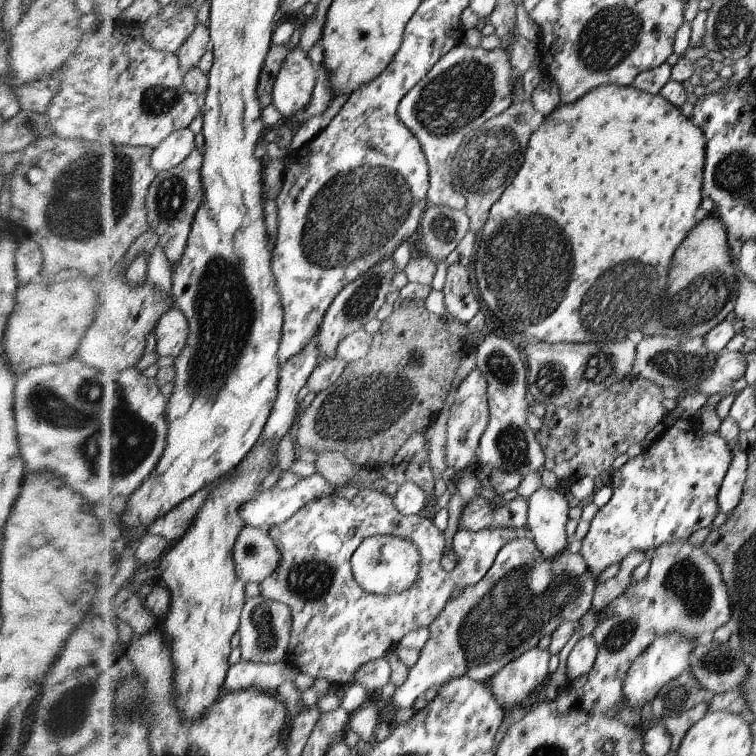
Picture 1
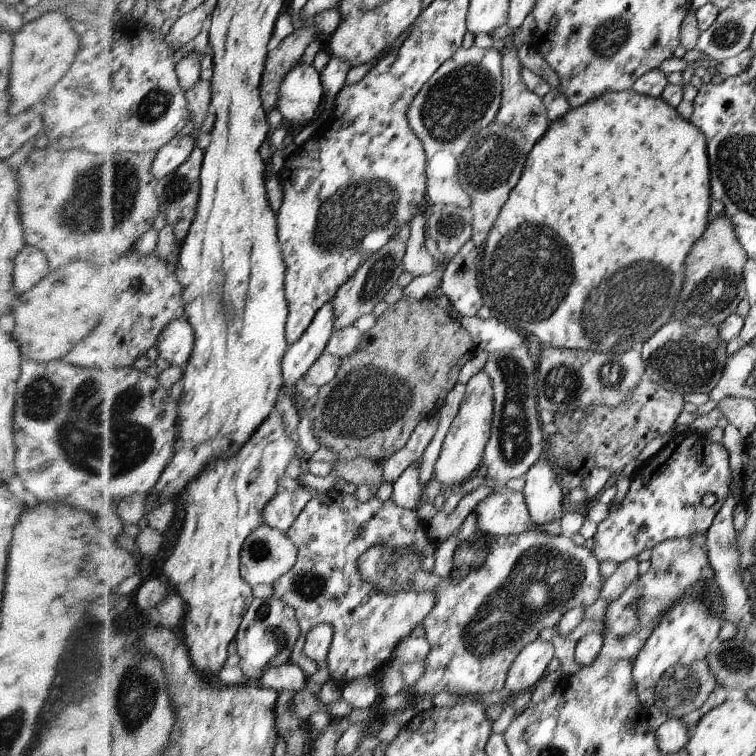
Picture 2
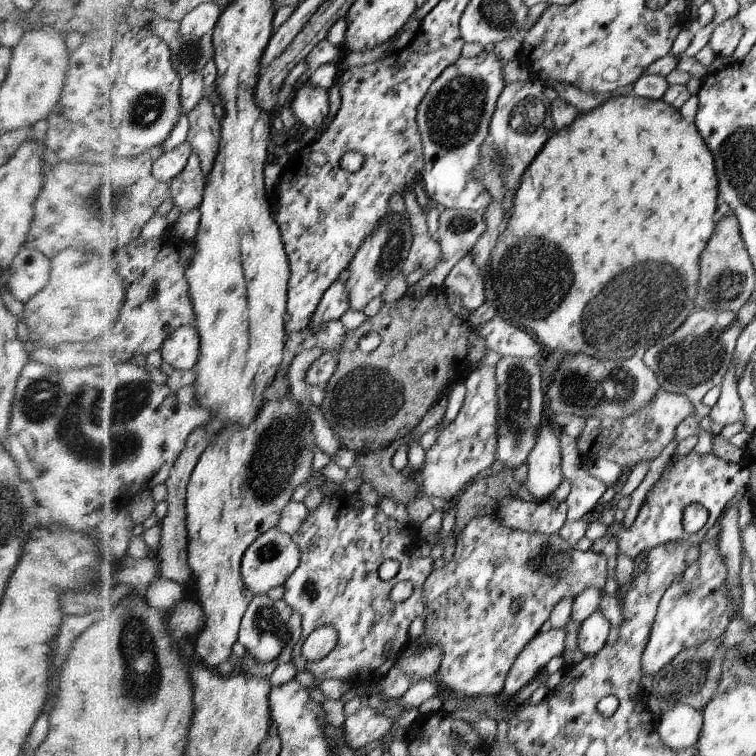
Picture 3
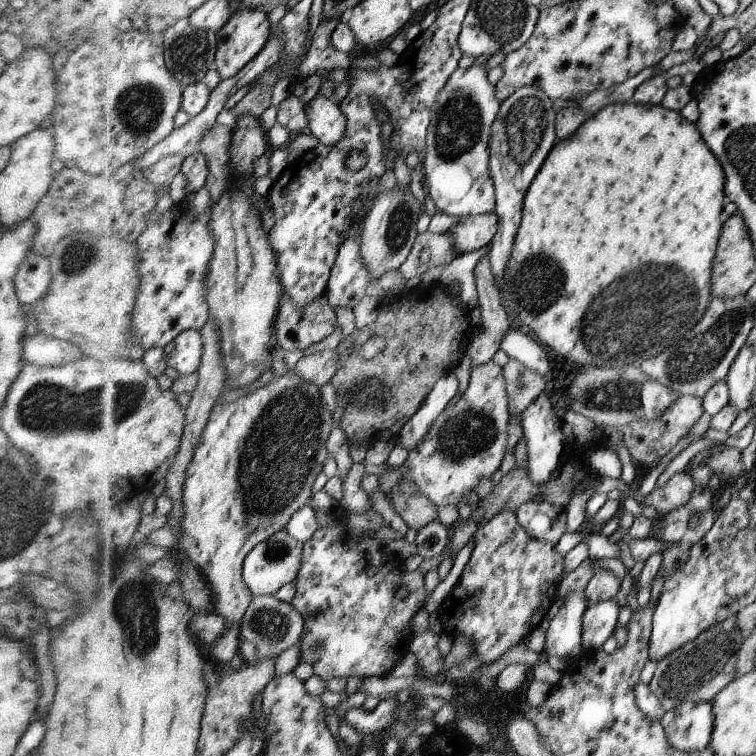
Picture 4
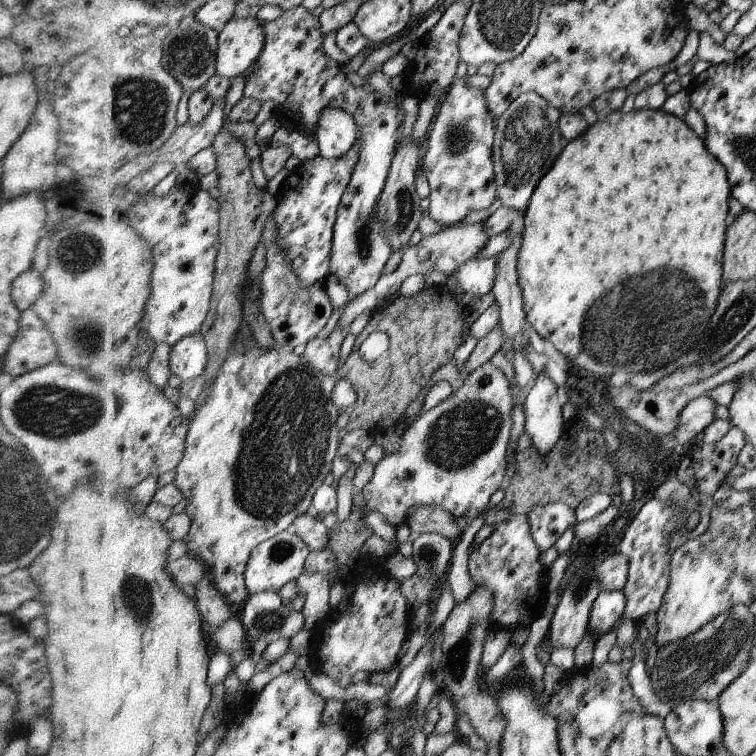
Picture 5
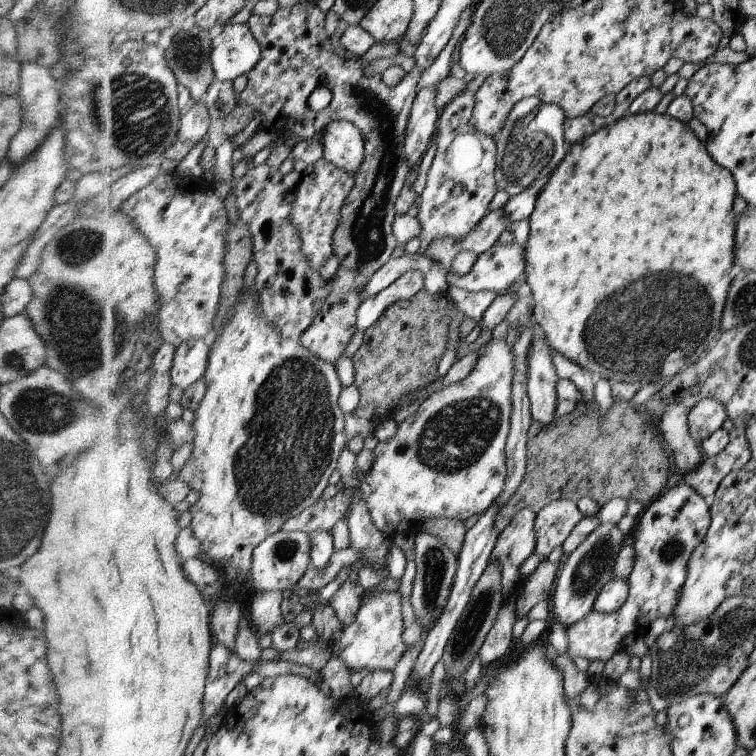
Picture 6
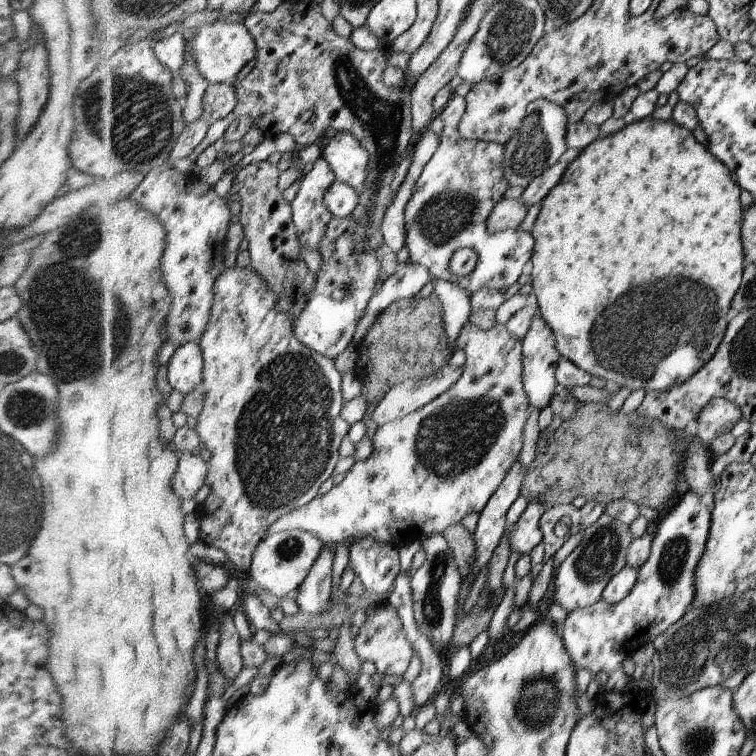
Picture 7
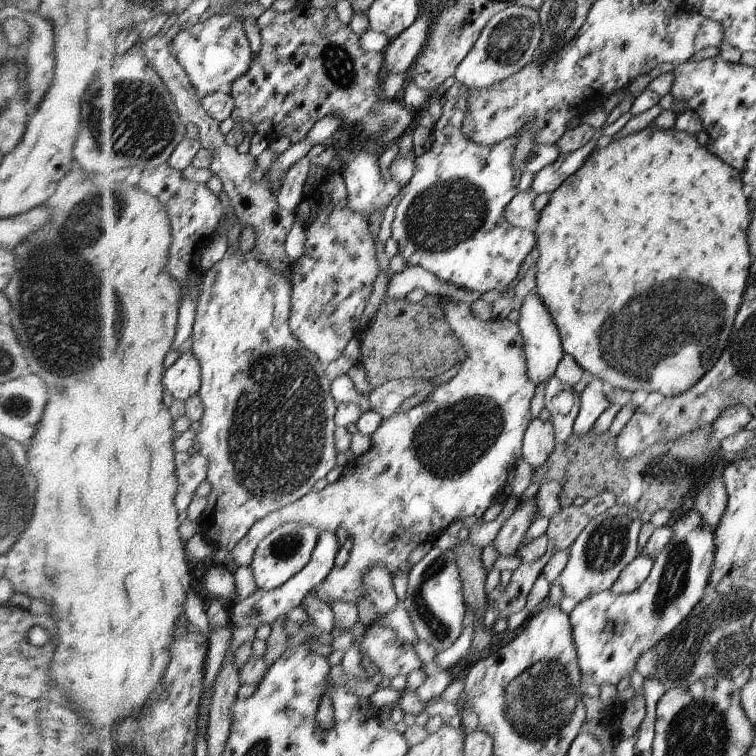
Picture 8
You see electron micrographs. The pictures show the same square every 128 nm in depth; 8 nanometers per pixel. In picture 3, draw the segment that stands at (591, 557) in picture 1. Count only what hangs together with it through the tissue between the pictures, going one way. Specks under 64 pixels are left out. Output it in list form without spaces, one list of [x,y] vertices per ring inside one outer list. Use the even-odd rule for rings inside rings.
[[[691,451],[686,456],[676,457],[674,464],[666,464],[658,481],[646,493],[638,515],[629,528],[624,527],[622,521],[613,521],[607,528],[607,534],[613,534],[618,541],[618,554],[633,559],[638,554],[647,554],[649,550],[664,545],[665,542],[686,541],[700,546],[706,532],[719,520],[725,506],[734,496],[747,495],[749,484],[747,467],[722,460],[713,452],[696,454]],[[691,504],[701,504],[709,512],[708,522],[692,534],[687,533],[682,525],[685,508]]]

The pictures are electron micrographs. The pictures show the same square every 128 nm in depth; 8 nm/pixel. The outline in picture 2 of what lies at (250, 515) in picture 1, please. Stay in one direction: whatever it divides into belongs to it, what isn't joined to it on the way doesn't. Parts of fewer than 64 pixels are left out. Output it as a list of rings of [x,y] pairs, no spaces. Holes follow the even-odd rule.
[[[302,485],[295,492],[280,489],[278,496],[266,509],[266,524],[288,533],[306,506],[318,496],[319,492]]]

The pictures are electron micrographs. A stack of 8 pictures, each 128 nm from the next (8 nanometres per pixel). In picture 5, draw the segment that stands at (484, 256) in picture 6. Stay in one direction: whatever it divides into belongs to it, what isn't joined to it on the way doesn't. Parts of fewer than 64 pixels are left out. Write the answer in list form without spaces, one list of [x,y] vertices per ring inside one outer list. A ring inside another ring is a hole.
[[[498,258],[468,259],[455,273],[466,294],[480,299],[493,289],[498,274]]]

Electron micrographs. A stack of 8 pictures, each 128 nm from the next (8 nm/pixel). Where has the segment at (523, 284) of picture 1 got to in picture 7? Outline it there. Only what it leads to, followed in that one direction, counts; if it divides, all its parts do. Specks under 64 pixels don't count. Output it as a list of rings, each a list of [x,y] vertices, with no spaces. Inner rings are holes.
[[[646,117],[627,124],[604,138],[598,137],[584,152],[569,155],[569,163],[562,178],[541,200],[540,212],[531,232],[535,240],[531,271],[533,291],[540,308],[540,316],[554,333],[556,350],[562,357],[592,376],[604,378],[618,387],[631,388],[632,391],[644,388],[652,378],[656,364],[677,348],[692,346],[704,364],[714,357],[728,328],[728,311],[741,285],[746,265],[741,238],[743,220],[737,179],[725,163],[718,160],[712,152],[708,152],[702,143],[696,142],[692,133],[690,129],[672,120],[659,121],[654,117]]]

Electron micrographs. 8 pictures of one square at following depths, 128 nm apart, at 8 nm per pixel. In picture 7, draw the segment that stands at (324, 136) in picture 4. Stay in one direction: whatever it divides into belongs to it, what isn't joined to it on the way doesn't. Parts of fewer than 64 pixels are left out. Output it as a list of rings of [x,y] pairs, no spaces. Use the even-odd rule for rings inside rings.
[[[350,131],[338,132],[325,146],[324,157],[337,172],[340,181],[350,183],[358,194],[363,189],[368,171],[368,151]]]

